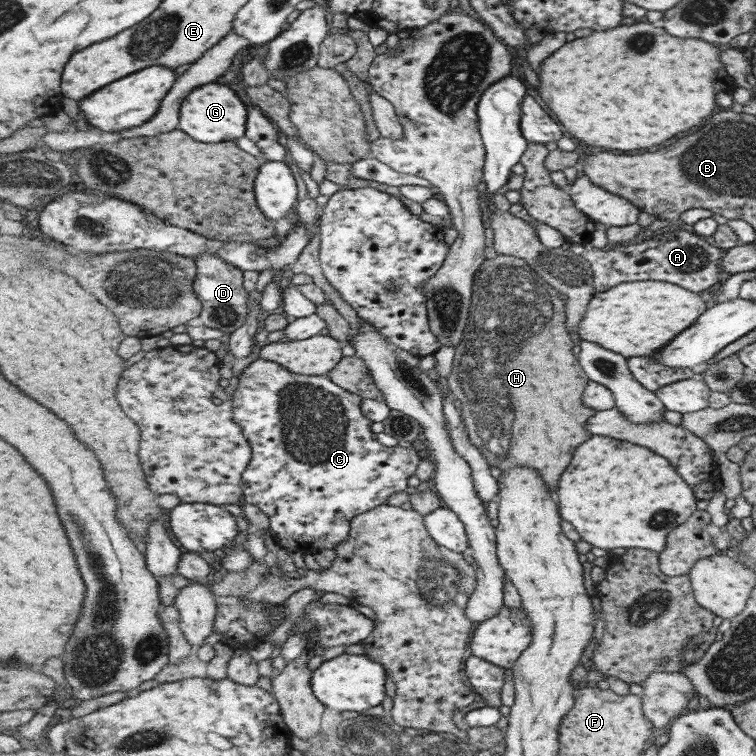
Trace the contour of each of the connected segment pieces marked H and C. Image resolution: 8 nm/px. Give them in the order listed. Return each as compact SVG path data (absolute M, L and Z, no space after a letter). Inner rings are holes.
M492 228L488 242L493 258L485 262L476 276L469 322L461 342L455 346L455 365L445 384L459 400L471 438L491 464L498 466L501 472L516 465L533 466L533 470L541 470L549 488L557 490L557 482L571 464L577 446L593 436L587 426L597 409L586 406L583 398L591 380L580 359L573 356L577 344L565 327L566 297L547 284L525 260L498 254Z
M257 358L253 361L243 373L238 377L239 382L235 392L232 394L233 418L243 427L245 437L249 439L249 443L253 447L253 460L245 469L243 474L243 494L245 502L258 506L265 514L269 515L271 526L269 531L275 541L284 548L296 548L301 553L312 554L318 557L321 550L335 549L339 544L343 544L349 538L349 532L352 530L352 520L359 514L376 509L381 504L387 504L387 500L397 494L407 490L409 486L409 478L417 474L417 468L421 464L421 456L419 452L411 446L399 444L397 446L385 446L381 444L375 432L371 430L373 421L367 418L362 411L362 402L364 399L353 391L345 390L345 387L339 383L333 382L326 375L305 375L297 374L291 370L287 370L285 366L265 360L265 358Z

